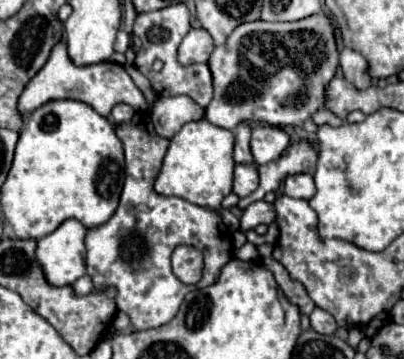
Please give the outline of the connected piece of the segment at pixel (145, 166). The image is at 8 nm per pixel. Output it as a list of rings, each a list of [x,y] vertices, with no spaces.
[[[137,111],[131,121],[117,123],[117,137],[125,147],[125,185],[119,207],[109,221],[89,229],[85,237],[87,273],[93,279],[93,289],[101,291],[115,287],[117,309],[131,317],[135,329],[151,329],[169,323],[189,285],[175,279],[171,271],[171,253],[177,245],[193,245],[205,257],[205,287],[215,283],[219,269],[231,261],[231,231],[213,209],[193,205],[179,197],[155,193],[153,183],[161,171],[169,139],[155,133],[147,111]]]

